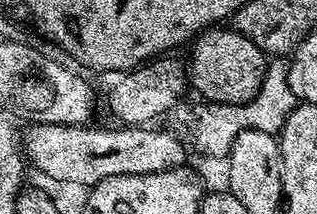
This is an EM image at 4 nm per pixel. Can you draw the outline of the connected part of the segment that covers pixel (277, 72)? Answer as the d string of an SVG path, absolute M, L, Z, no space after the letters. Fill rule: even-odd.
M272 59L267 62L264 70L264 79L258 95L244 105L218 105L215 103L199 103L193 109L180 107L175 110L182 124L188 128L187 140L204 157L227 158L233 139L242 131L266 131L279 134L280 128L286 123L290 111L298 104L296 96L288 86L288 66L283 60Z

